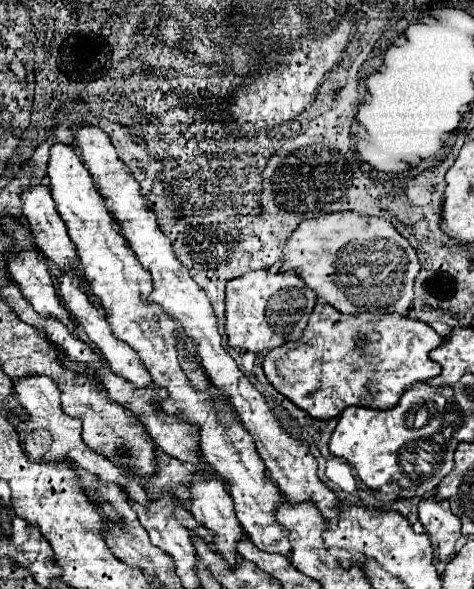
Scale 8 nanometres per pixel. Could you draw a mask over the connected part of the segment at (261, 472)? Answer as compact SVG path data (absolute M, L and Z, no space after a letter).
M53 144L47 174L57 212L67 226L71 242L77 246L77 256L85 268L85 278L91 282L91 292L105 308L107 322L115 338L127 342L139 354L157 388L169 390L169 398L161 402L163 410L167 414L181 414L185 422L191 422L199 428L201 454L209 466L227 480L229 494L235 502L235 514L251 542L263 552L289 556L289 532L275 520L275 510L281 506L283 496L267 476L267 468L255 448L251 434L245 430L239 414L223 390L211 384L211 388L205 392L197 392L185 378L185 372L179 364L177 338L185 342L187 356L199 362L197 344L185 334L177 320L171 320L169 314L163 314L159 306L149 302L149 294L153 290L151 274L139 266L139 260L127 246L127 240L119 234L119 226L113 222L113 216L105 208L105 200L97 192L95 182L83 166L81 158L71 146Z

